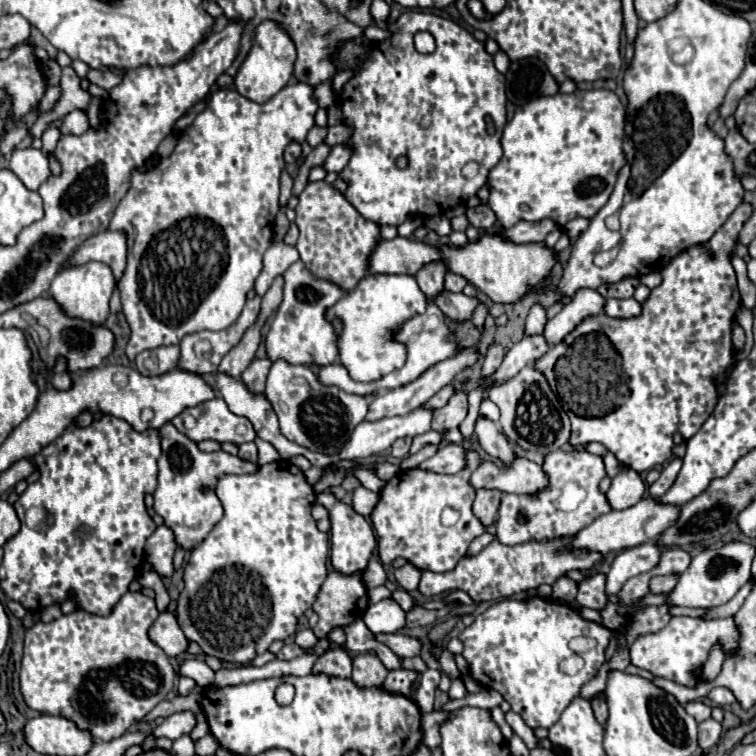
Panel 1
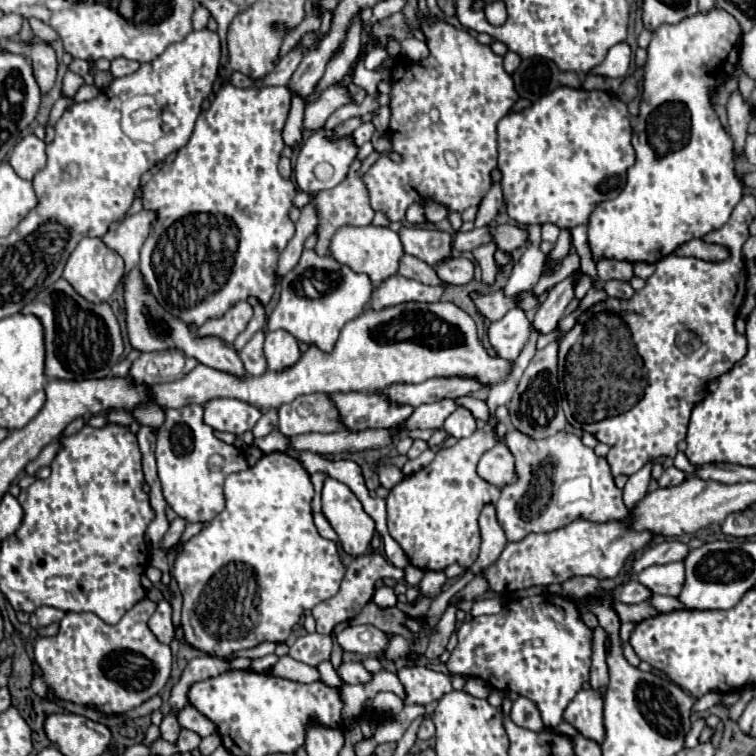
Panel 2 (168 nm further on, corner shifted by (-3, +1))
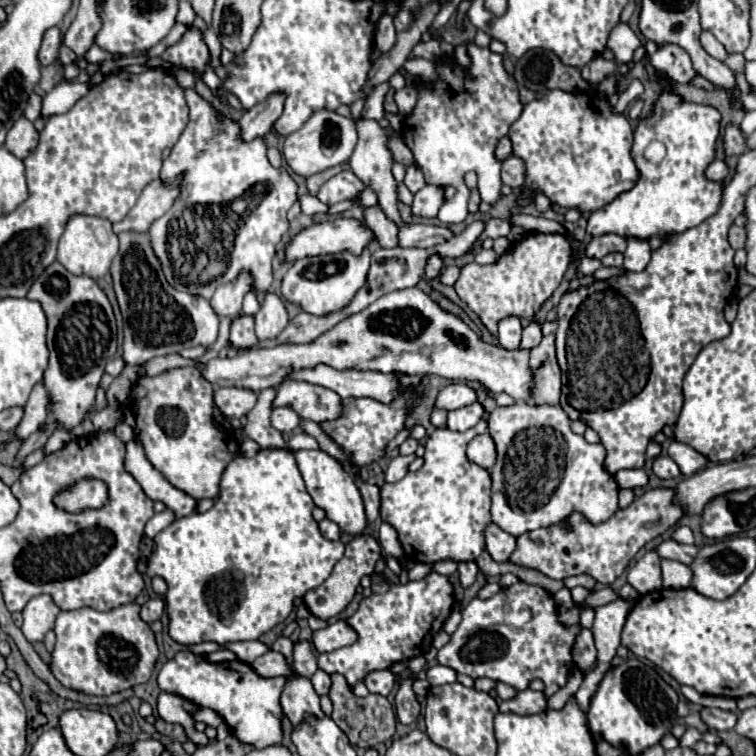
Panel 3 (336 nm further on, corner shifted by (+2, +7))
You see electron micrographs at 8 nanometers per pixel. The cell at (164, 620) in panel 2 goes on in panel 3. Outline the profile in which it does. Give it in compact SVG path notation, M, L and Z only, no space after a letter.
M160 597L150 599L148 603L142 605L140 617L142 617L146 623L154 623L154 621L158 621L162 615L164 615L164 601L162 601Z

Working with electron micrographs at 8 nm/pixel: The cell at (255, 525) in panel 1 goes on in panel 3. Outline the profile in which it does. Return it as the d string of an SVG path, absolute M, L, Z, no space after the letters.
M260 449L254 457L242 457L240 455L234 461L230 461L230 465L222 473L220 495L218 495L214 507L208 509L206 513L192 513L188 517L176 519L172 525L168 525L164 531L160 531L154 539L156 549L148 558L145 573L151 578L154 575L160 575L168 583L166 607L168 607L168 615L170 615L170 625L168 625L170 637L182 645L198 645L204 641L216 641L216 643L252 641L252 639L258 639L262 633L270 631L272 627L276 627L278 623L286 621L286 617L290 615L290 611L294 607L294 599L304 597L306 591L322 585L322 581L326 581L326 577L330 577L334 565L342 559L342 553L344 553L342 541L330 541L330 539L324 539L320 535L318 523L312 517L312 509L314 509L314 501L306 491L306 485L302 481L302 475L298 471L298 465L296 465L292 451L288 451L288 449Z

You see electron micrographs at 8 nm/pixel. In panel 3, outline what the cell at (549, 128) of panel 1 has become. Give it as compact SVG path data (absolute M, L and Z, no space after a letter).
M554 89L548 95L524 105L524 111L514 125L510 125L508 137L512 141L512 153L524 161L526 177L524 189L516 197L518 207L526 207L534 201L534 195L544 193L552 205L562 209L576 209L580 213L592 213L608 205L616 195L628 191L636 179L638 171L630 155L632 147L632 127L622 113L616 113L604 95L598 91L576 91L568 93Z

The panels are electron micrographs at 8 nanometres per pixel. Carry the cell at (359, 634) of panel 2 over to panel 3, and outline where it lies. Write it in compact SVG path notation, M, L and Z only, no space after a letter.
M336 621L336 623L328 625L326 629L312 633L312 643L320 653L352 645L354 641L358 641L358 633L354 633L354 629L350 629L350 625L346 625L346 621Z

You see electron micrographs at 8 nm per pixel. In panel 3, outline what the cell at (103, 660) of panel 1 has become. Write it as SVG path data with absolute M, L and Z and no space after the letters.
M126 603L106 613L90 607L60 611L54 633L56 645L50 661L52 675L66 689L86 695L112 695L146 683L160 655L154 631L140 619L138 603Z

